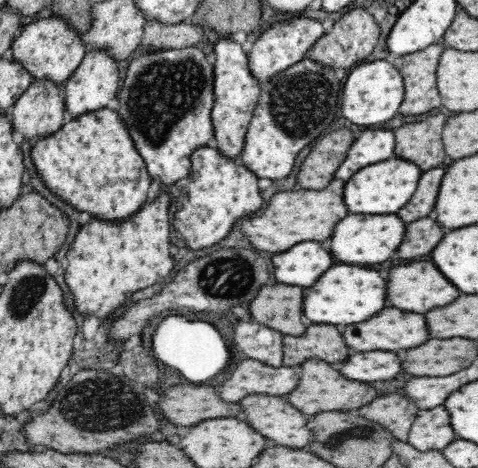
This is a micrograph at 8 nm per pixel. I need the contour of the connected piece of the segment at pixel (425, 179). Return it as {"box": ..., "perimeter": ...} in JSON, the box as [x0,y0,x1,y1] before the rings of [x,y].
{"box":[399,169,447,223],"perimeter":[[[431,169],[431,171],[425,171],[421,175],[421,183],[419,183],[413,199],[399,211],[399,215],[401,215],[401,219],[405,223],[411,223],[411,221],[421,219],[421,217],[427,217],[433,211],[445,171],[447,169]]]}

